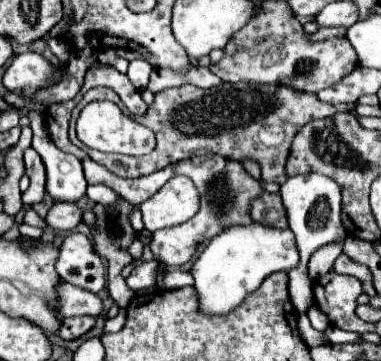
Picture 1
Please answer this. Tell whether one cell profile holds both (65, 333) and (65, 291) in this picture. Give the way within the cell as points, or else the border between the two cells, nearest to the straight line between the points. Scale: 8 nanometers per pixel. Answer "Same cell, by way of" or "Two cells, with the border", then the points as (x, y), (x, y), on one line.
Two cells, with the border (63, 318), (84, 315), (89, 315), (96, 318)

